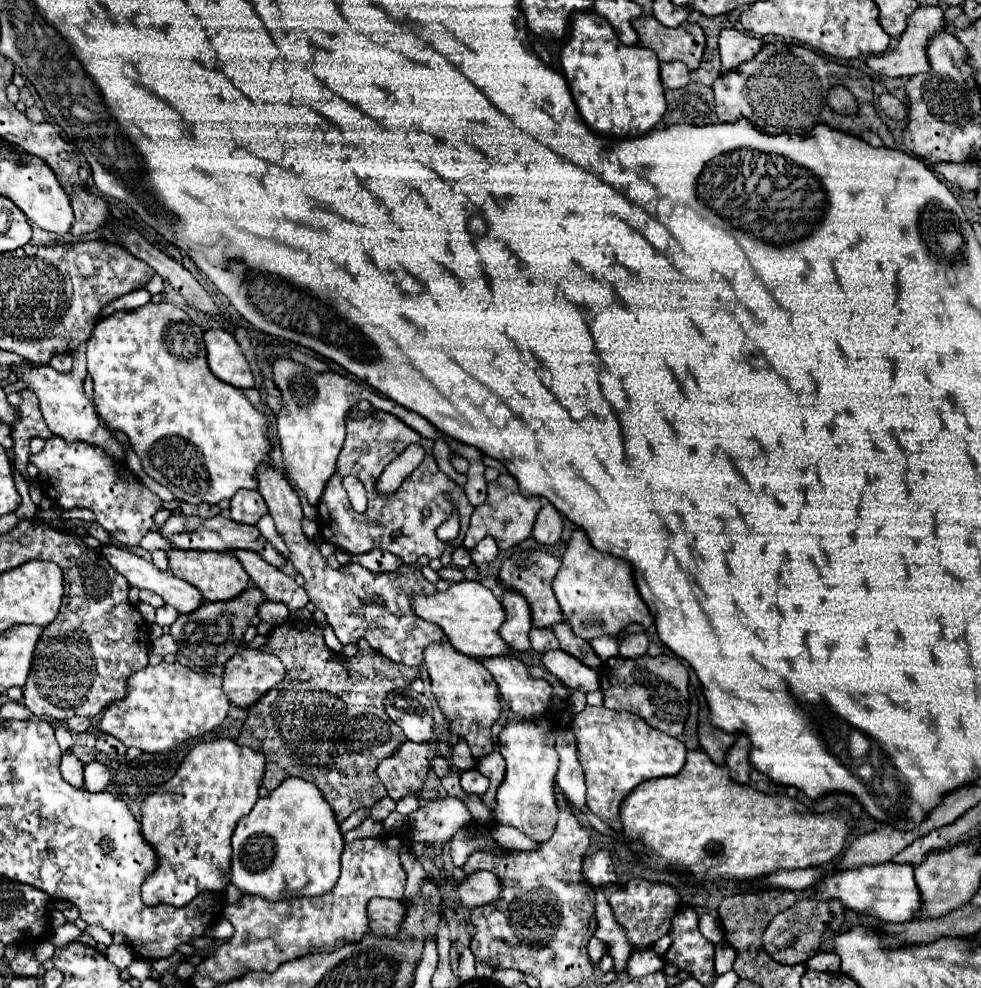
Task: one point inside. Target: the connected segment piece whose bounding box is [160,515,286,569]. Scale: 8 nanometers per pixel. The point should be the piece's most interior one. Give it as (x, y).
(217, 534)

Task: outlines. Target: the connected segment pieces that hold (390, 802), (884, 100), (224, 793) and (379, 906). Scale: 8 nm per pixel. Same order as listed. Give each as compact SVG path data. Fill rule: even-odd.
M384 797L370 809L370 819L376 823L384 823L384 819L394 811L394 807L396 807L396 801L390 797Z
M882 93L880 99L878 99L878 105L880 105L880 109L882 109L888 117L892 117L894 121L900 121L900 119L906 117L906 107L904 107L904 103L900 103L900 101L898 101L894 95L890 95L890 93Z
M216 739L198 743L184 759L176 775L162 787L160 793L154 793L142 801L140 823L142 833L148 845L156 851L158 867L142 885L142 901L152 907L160 903L170 903L174 907L188 905L200 893L220 893L230 883L230 837L236 829L238 819L248 815L258 799L258 789L264 775L264 755L252 751L250 747L240 747L234 739Z
M374 897L368 903L368 919L370 933L380 937L396 937L400 931L400 923L404 921L406 907L394 899Z

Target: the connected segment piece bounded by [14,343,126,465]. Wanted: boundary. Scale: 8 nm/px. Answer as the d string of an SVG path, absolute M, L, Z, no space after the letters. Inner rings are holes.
M82 343L74 353L74 365L68 373L58 373L54 367L44 365L38 369L28 367L26 363L20 367L14 367L20 371L20 381L24 381L28 385L28 389L32 389L38 399L40 399L40 409L44 415L44 421L48 425L48 429L54 435L60 435L66 443L70 441L86 441L90 445L102 447L118 465L126 465L126 449L122 443L118 443L118 439L100 425L98 413L94 409L94 403L84 395L84 377L86 377L86 343Z

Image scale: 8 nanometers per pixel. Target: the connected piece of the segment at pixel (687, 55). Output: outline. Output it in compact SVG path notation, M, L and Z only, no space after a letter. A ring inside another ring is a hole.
M642 15L642 17L638 17L638 19L632 21L632 27L638 33L640 45L652 49L658 55L660 61L682 61L682 63L686 63L686 67L690 71L698 69L698 65L702 61L704 47L706 47L706 37L704 37L704 31L702 31L702 27L698 23L676 27L676 29L666 29L654 17Z

